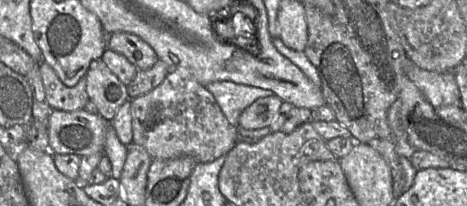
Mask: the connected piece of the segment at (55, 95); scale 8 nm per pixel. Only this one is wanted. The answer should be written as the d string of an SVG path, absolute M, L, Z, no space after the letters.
M47 63L39 64L46 100L52 110L76 111L83 109L89 101L86 92L86 77L74 87L67 87Z

